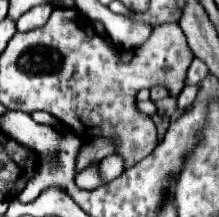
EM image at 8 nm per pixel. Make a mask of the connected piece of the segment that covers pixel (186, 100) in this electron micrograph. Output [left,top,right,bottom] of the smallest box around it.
[176,86,198,110]

